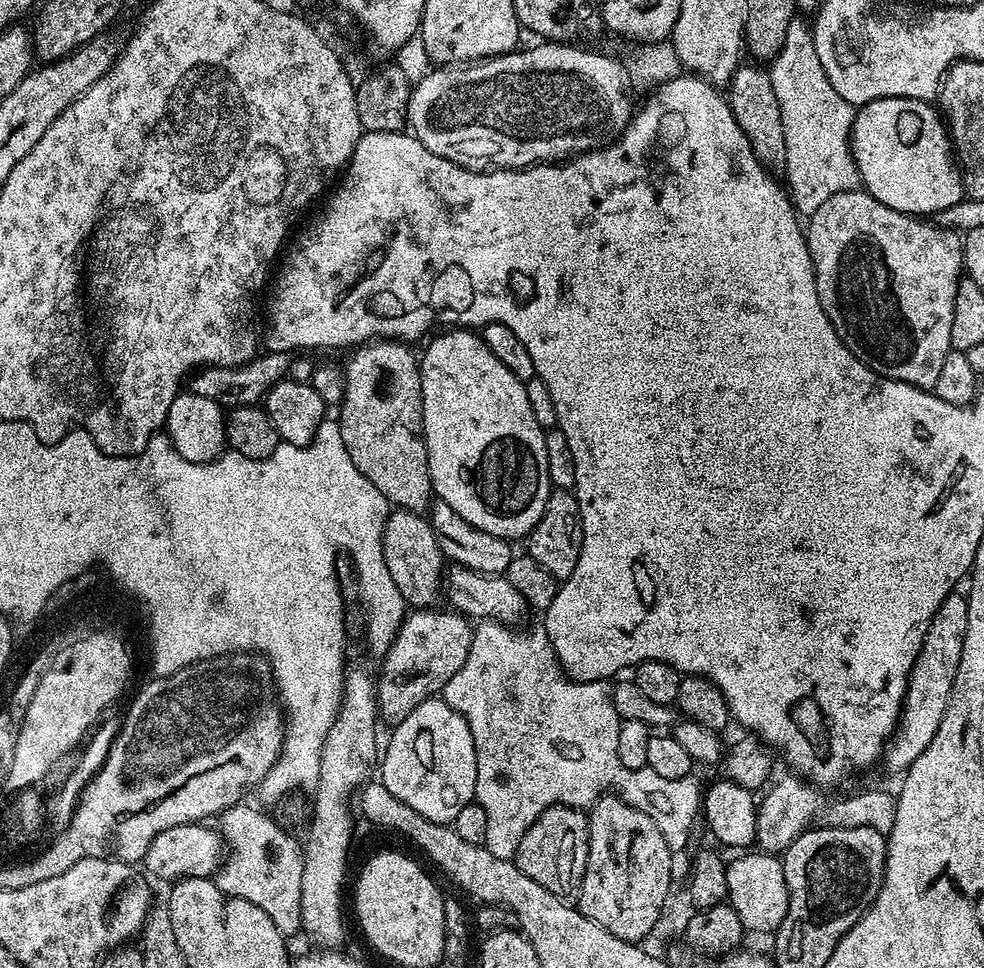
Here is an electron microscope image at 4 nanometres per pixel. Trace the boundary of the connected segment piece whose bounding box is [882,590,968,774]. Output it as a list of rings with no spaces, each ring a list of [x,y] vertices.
[[[953,590],[938,606],[934,618],[926,630],[926,638],[920,647],[918,658],[908,676],[908,689],[904,695],[900,723],[896,725],[894,739],[887,745],[882,756],[892,772],[903,773],[930,746],[930,738],[938,731],[942,714],[950,702],[950,690],[954,690],[954,674],[958,674],[958,662],[962,662],[962,642],[966,642],[966,618],[968,617],[968,597]]]

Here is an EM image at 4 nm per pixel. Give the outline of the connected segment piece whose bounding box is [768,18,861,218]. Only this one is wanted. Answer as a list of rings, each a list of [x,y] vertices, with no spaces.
[[[797,18],[790,22],[790,30],[786,30],[786,38],[782,42],[782,50],[770,61],[768,68],[770,82],[774,82],[774,94],[778,97],[778,110],[782,110],[782,134],[786,134],[786,166],[784,172],[786,188],[792,203],[801,217],[807,218],[826,202],[826,198],[834,198],[834,194],[855,192],[861,187],[860,171],[856,159],[852,156],[852,123],[857,109],[834,86],[830,86],[830,78],[826,78],[826,70],[822,70],[822,62],[818,62],[818,50],[814,50],[812,25],[806,19]]]

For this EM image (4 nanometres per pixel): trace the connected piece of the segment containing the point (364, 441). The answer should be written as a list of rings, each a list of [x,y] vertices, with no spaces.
[[[373,340],[369,343],[359,345],[351,353],[352,357],[348,360],[348,365],[343,365],[344,373],[344,400],[338,405],[338,419],[340,421],[340,433],[342,434],[342,442],[346,446],[346,454],[350,454],[350,462],[354,462],[354,466],[358,466],[358,470],[368,481],[374,486],[378,486],[378,490],[388,500],[389,505],[395,506],[397,509],[406,512],[427,513],[430,505],[434,500],[432,491],[432,479],[428,473],[428,455],[426,454],[426,446],[424,445],[424,423],[422,422],[422,382],[420,381],[420,366],[418,363],[417,353],[412,353],[407,343],[393,342],[391,340]]]

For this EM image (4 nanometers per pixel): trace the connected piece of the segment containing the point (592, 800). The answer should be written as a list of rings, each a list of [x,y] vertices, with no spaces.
[[[544,656],[544,680],[548,680],[544,688],[560,688],[560,704],[556,704],[556,700],[548,700],[548,708],[552,708],[552,716],[548,716],[548,720],[552,720],[552,724],[544,724],[552,740],[544,744],[544,752],[536,752],[536,748],[532,748],[532,768],[528,768],[528,760],[524,760],[524,756],[516,756],[516,752],[504,752],[504,748],[500,748],[500,756],[508,756],[508,760],[516,760],[516,764],[520,764],[524,772],[520,772],[520,776],[512,776],[512,780],[504,776],[504,780],[500,780],[500,788],[496,788],[492,780],[484,780],[488,788],[484,788],[484,784],[476,784],[475,803],[480,804],[482,810],[486,812],[484,847],[490,850],[490,854],[494,854],[494,858],[512,860],[516,855],[518,842],[522,840],[522,834],[526,834],[529,826],[547,808],[562,804],[565,808],[588,810],[609,790],[625,800],[632,808],[642,810],[642,814],[654,818],[654,826],[662,830],[662,838],[666,838],[666,842],[673,850],[686,847],[688,831],[691,830],[692,823],[698,820],[698,813],[702,808],[702,784],[700,788],[699,782],[696,781],[697,777],[691,775],[671,780],[654,774],[654,770],[647,767],[630,770],[622,766],[618,758],[618,730],[622,721],[614,710],[612,694],[607,683],[598,680],[594,682],[569,680],[562,675],[556,660],[548,660],[548,656]]]

